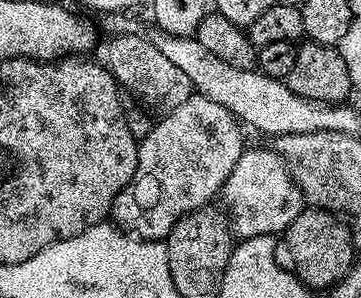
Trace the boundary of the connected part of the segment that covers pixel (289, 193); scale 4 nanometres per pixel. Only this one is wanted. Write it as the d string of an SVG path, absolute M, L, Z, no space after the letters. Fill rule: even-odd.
M272 148L243 149L240 160L236 160L236 168L232 168L228 180L222 185L220 202L228 211L231 231L238 240L281 235L304 209L301 188L295 184L286 162Z

